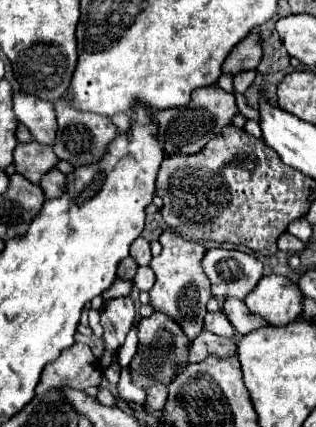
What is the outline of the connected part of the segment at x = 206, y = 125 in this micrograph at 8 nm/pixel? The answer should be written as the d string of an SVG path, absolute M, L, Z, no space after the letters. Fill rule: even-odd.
M208 85L208 87L198 87L192 95L192 101L188 105L182 107L174 107L174 109L166 109L166 111L156 111L156 119L160 123L160 139L166 147L166 155L180 155L180 153L198 153L206 147L206 143L214 137L220 135L220 131L232 123L232 117L236 117L238 105L236 105L236 97L234 93L228 93L224 89L220 89L218 85Z

